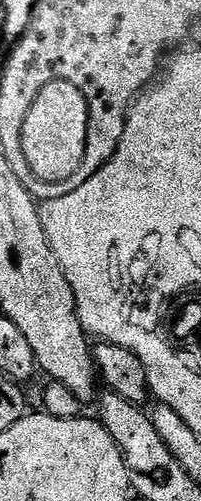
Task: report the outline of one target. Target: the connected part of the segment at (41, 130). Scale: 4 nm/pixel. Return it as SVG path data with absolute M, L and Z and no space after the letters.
M55 79L44 86L26 114L21 128L24 165L41 184L68 181L84 160L88 136L88 103L81 90L71 82Z

